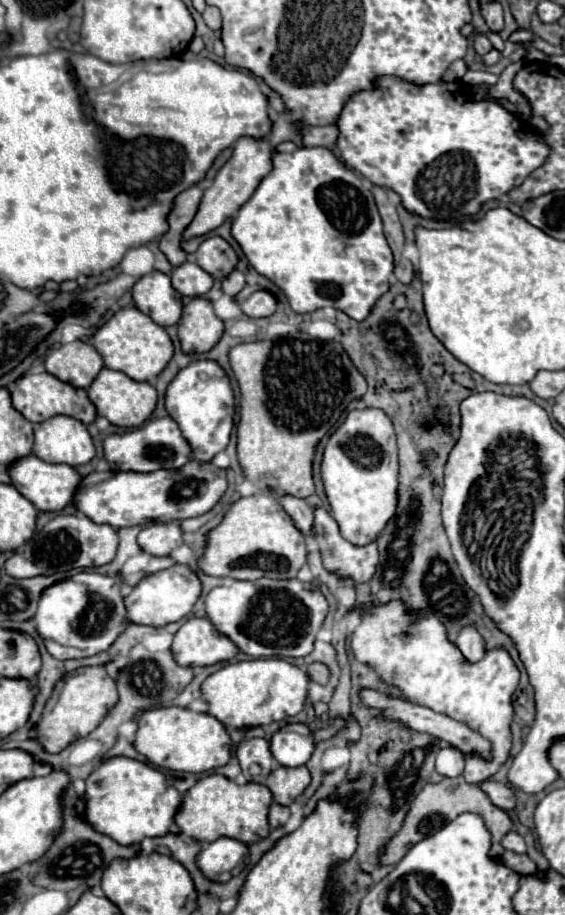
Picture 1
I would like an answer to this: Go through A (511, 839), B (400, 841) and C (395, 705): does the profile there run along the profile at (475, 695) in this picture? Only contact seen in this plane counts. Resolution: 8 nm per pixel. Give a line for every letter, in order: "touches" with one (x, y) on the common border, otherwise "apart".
A: apart
B: touches (468, 782)
C: touches (462, 722)

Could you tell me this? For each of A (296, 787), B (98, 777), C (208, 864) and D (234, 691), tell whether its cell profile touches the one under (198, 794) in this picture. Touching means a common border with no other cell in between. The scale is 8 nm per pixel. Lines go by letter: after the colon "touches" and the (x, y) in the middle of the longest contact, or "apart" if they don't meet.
A: touches (270, 791)
B: touches (178, 809)
C: touches (226, 836)
D: apart

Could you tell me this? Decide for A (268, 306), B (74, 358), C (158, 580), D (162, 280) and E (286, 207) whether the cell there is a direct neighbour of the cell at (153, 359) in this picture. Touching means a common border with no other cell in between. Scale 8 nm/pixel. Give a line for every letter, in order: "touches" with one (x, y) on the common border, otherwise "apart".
A: apart
B: touches (97, 351)
C: apart
D: touches (147, 315)
E: apart

